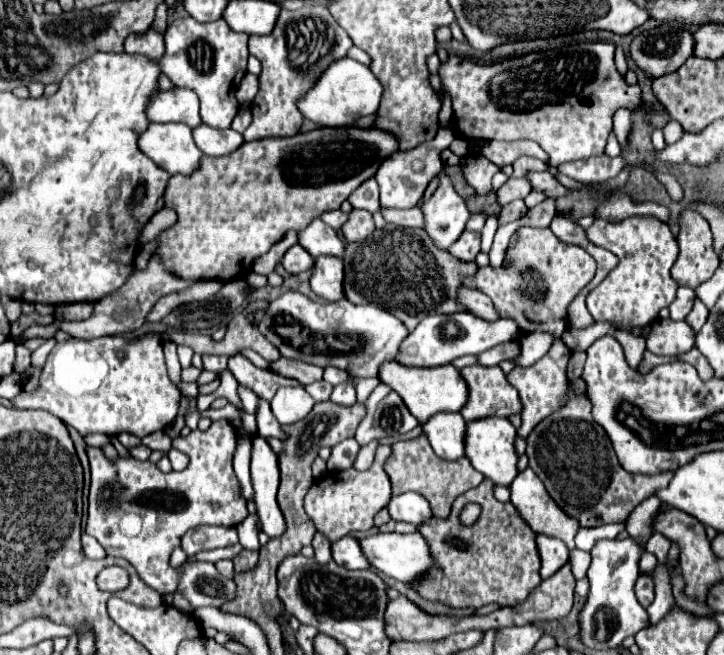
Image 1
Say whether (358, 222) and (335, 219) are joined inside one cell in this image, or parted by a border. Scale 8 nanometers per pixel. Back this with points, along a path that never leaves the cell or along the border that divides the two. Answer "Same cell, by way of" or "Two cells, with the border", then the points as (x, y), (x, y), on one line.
Two cells, with the border (341, 230), (344, 227), (344, 224), (348, 221), (349, 214)

